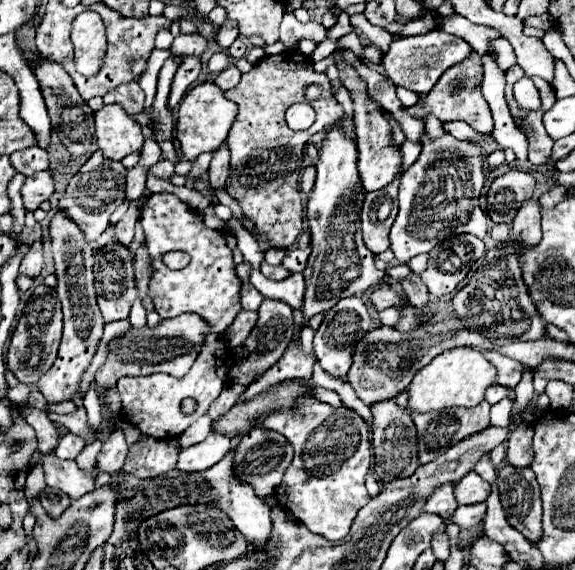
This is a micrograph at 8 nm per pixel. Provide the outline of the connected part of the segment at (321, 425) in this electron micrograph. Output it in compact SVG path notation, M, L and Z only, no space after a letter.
M299 398L295 404L295 412L277 412L263 420L263 426L275 432L281 432L295 448L295 458L287 468L283 482L277 486L277 502L279 506L291 510L297 520L301 520L311 532L325 536L327 540L341 540L349 534L351 522L357 512L371 500L365 488L365 476L371 468L373 448L369 442L369 426L367 422L351 408L333 408L315 398Z

